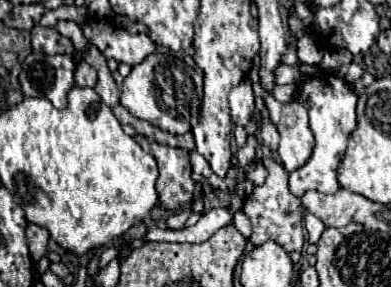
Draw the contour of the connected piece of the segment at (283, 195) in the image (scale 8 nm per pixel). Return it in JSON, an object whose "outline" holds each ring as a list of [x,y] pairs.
{"outline":[[[264,159],[262,161],[264,167],[268,169],[268,179],[262,187],[256,187],[252,193],[252,199],[248,199],[242,207],[242,211],[250,217],[252,221],[252,237],[250,241],[254,245],[262,245],[266,241],[276,241],[280,247],[284,247],[284,251],[292,253],[292,251],[302,251],[304,245],[304,233],[302,233],[302,217],[304,217],[304,209],[300,205],[300,199],[294,197],[288,189],[288,171],[278,165],[272,159]]]}

